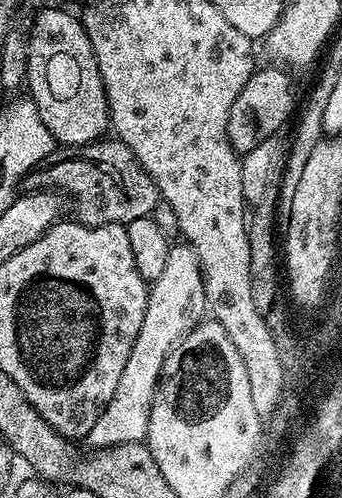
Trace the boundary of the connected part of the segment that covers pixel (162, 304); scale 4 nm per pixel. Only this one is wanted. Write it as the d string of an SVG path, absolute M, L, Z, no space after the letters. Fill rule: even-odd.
M180 244L170 248L163 275L159 275L159 279L148 286L149 298L145 304L141 330L131 347L123 375L119 375L119 387L115 387L115 395L107 407L101 410L99 419L95 419L95 427L91 427L87 438L90 450L109 449L113 445L146 440L153 392L157 390L157 380L161 378L165 357L171 347L176 346L206 316L205 280L201 277L201 265L188 244Z

